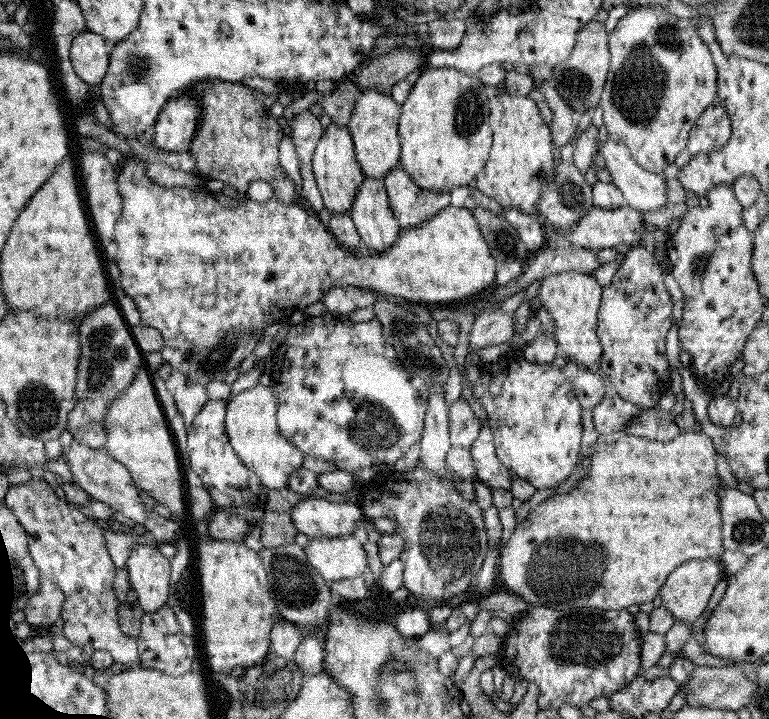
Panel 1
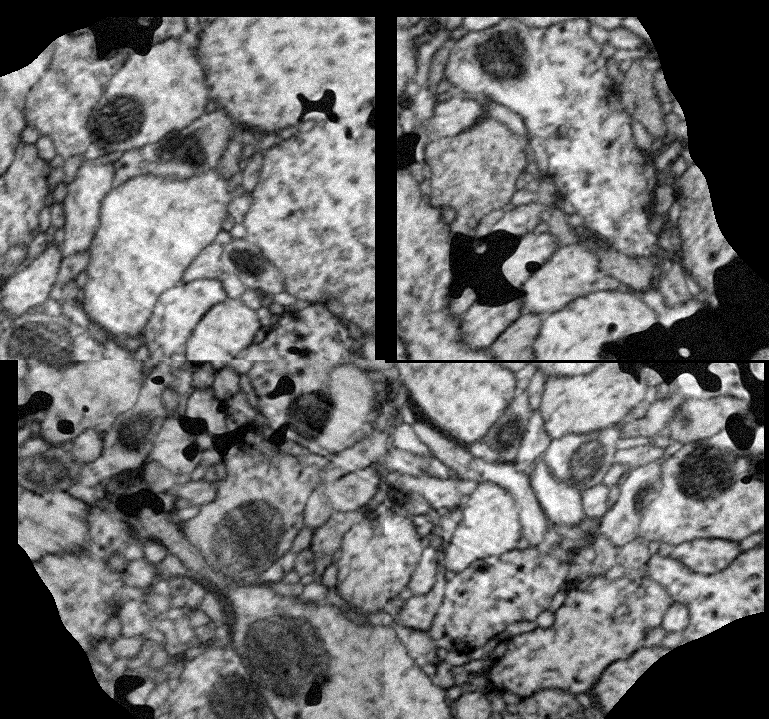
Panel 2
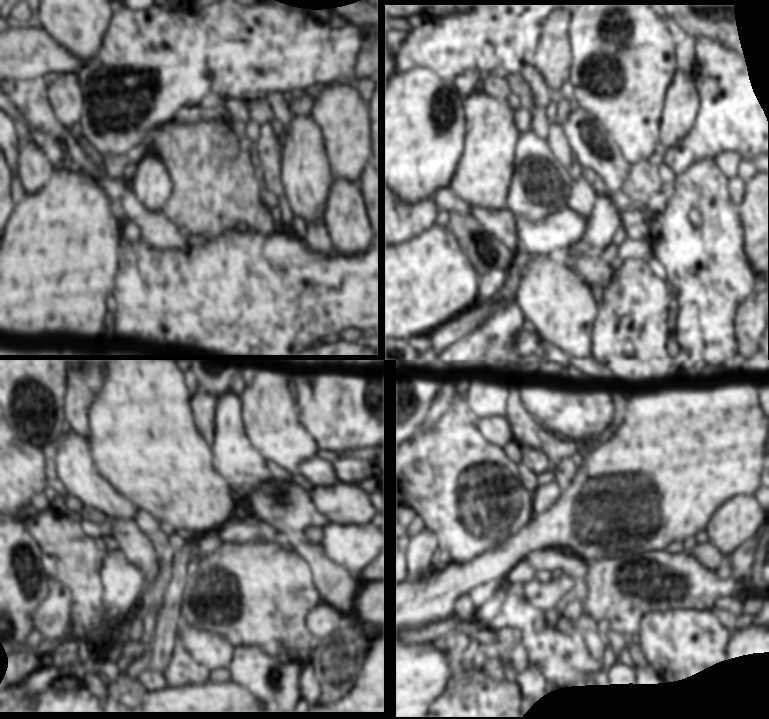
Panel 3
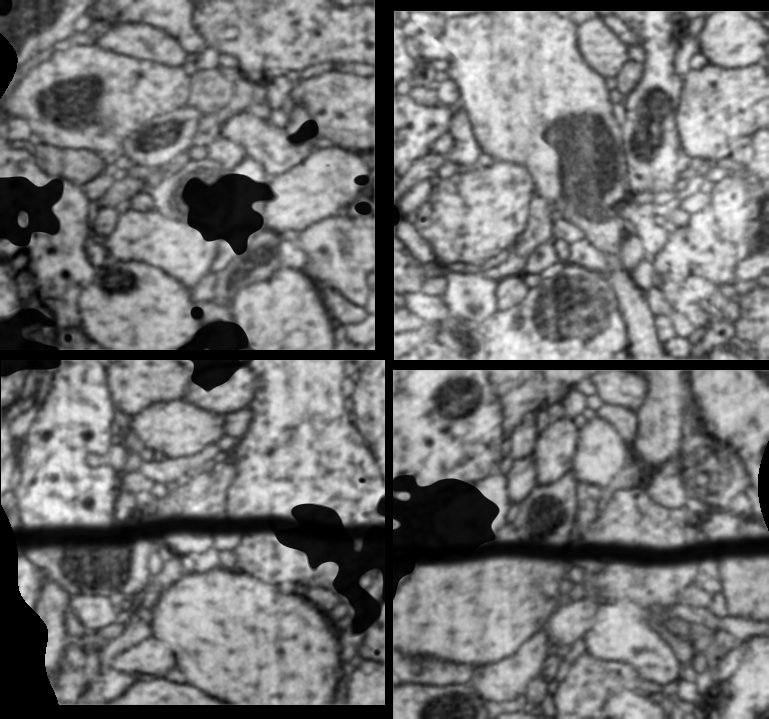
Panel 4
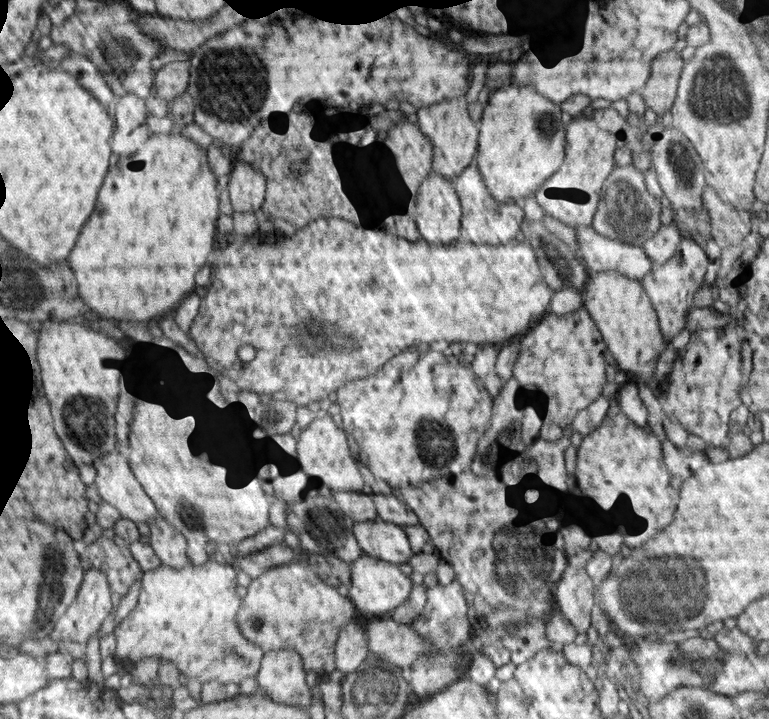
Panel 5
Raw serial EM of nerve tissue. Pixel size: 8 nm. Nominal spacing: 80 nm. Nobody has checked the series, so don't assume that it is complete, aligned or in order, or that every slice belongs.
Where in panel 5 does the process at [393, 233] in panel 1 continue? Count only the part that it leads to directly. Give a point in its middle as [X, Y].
[438, 211]

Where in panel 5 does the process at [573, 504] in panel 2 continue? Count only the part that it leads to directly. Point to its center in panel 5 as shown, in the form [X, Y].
[599, 255]

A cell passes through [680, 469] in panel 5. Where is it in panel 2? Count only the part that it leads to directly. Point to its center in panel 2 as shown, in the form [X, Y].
[487, 598]

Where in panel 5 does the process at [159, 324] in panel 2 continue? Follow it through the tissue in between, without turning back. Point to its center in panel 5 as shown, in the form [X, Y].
[292, 485]

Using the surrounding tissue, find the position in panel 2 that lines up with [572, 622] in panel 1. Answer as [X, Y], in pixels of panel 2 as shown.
[239, 685]

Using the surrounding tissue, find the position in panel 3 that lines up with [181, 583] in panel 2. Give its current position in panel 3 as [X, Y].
[503, 585]

